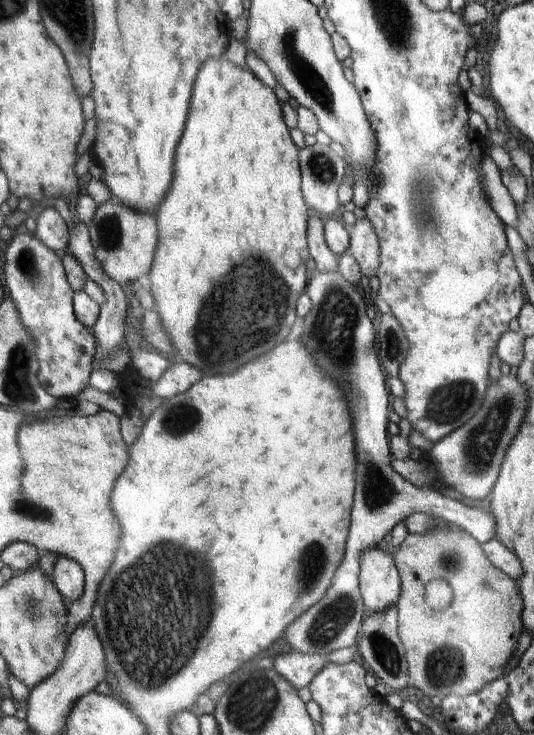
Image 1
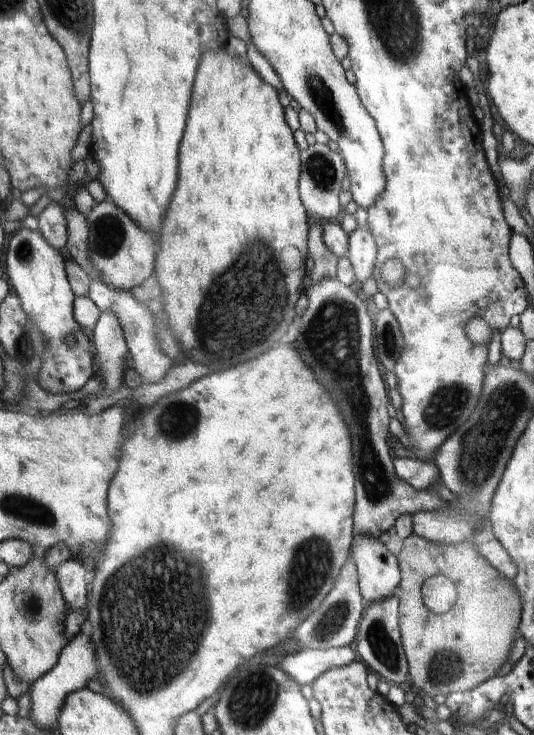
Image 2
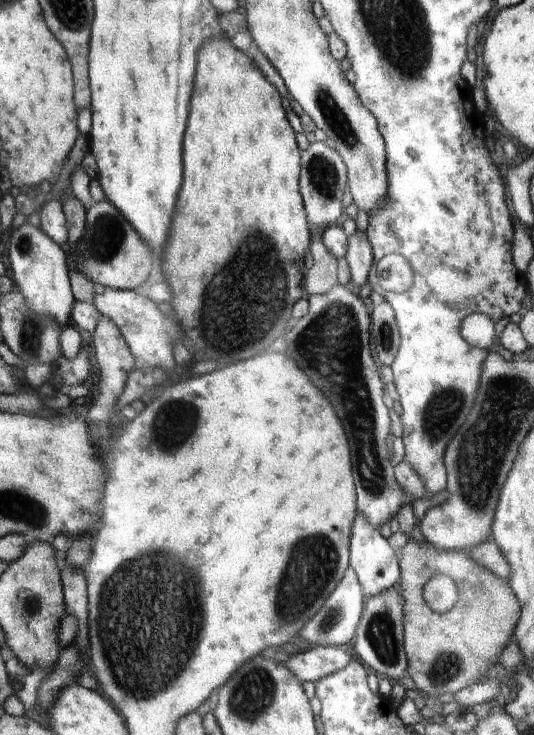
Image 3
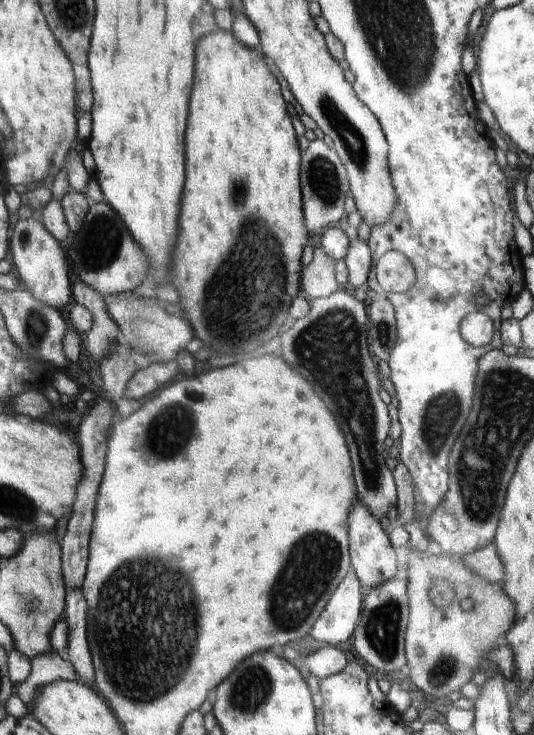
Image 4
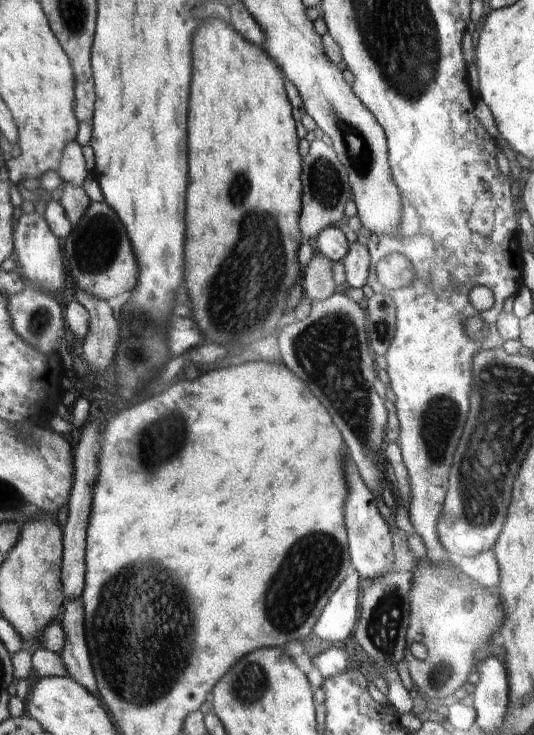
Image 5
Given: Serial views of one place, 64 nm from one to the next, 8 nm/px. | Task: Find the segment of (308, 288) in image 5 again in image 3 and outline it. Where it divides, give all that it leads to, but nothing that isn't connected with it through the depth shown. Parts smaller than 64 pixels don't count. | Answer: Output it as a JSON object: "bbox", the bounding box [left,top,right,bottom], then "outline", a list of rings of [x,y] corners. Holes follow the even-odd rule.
{"bbox":[304,231,339,295],"outline":[[[314,231],[313,236],[316,235],[316,238],[312,237],[311,242],[313,264],[304,281],[310,295],[324,294],[326,290],[330,292],[332,286],[339,283],[337,259],[326,250],[320,233],[321,231]]]}

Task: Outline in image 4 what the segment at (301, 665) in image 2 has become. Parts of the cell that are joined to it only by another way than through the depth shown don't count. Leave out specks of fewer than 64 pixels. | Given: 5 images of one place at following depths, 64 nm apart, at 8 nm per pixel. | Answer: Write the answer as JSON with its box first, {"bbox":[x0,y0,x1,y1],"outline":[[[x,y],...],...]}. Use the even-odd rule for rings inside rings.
{"bbox":[305,645,351,680],"outline":[[[330,645],[312,652],[305,657],[306,670],[310,676],[319,680],[327,679],[328,676],[334,676],[342,672],[347,667],[351,654],[346,654],[343,650]]]}

